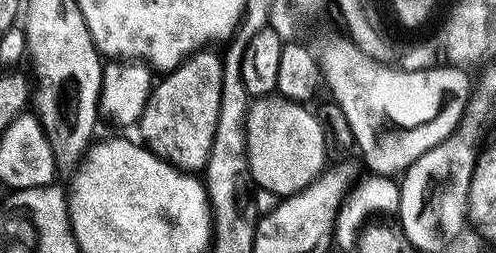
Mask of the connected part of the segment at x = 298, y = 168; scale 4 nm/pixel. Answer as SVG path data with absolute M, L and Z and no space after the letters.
M280 95L252 98L244 130L248 176L256 188L273 192L277 199L302 193L326 168L325 132L317 122L316 112L304 104L288 101Z

